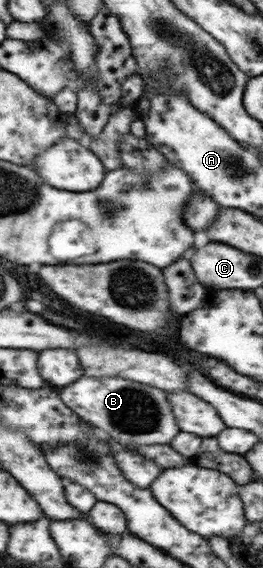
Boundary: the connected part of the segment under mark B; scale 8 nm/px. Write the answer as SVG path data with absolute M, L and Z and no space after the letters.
M120 376L82 377L74 385L59 391L66 407L98 431L122 445L166 445L180 433L176 414L168 393L157 386L146 385Z

